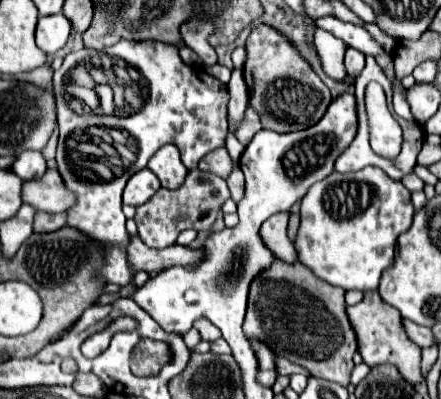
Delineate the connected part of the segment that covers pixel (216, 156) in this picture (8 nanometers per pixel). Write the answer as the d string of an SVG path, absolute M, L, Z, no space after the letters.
M217 148L213 152L209 152L207 156L201 158L199 162L199 170L205 170L205 172L213 172L217 176L221 176L223 180L227 180L227 176L231 174L235 162L233 158L229 156L229 152L225 148Z

